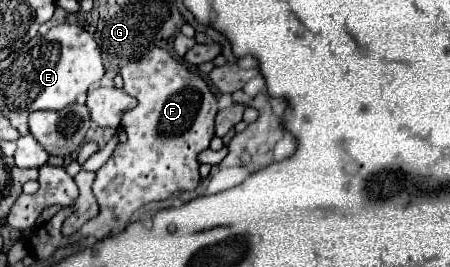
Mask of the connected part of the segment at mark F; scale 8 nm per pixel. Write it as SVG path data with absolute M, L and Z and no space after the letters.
M161 47L151 49L139 61L123 65L121 77L125 81L123 91L139 101L121 121L127 143L119 143L111 159L97 171L93 193L101 209L99 217L85 223L81 231L69 237L69 243L61 243L63 247L73 245L87 235L103 239L113 227L127 225L139 207L151 201L169 199L181 191L193 191L201 181L197 155L209 147L209 141L215 135L215 115L219 111L217 97L211 93L209 85L201 75L189 71Z

